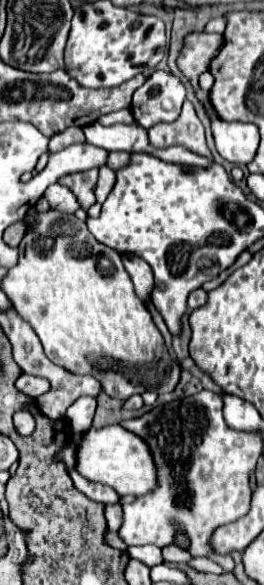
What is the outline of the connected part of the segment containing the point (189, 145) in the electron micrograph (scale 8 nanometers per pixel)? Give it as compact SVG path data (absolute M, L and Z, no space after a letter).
M184 101L182 113L174 123L158 123L148 129L148 141L156 149L166 149L172 145L182 145L200 157L212 157L206 147L204 127L190 101Z

